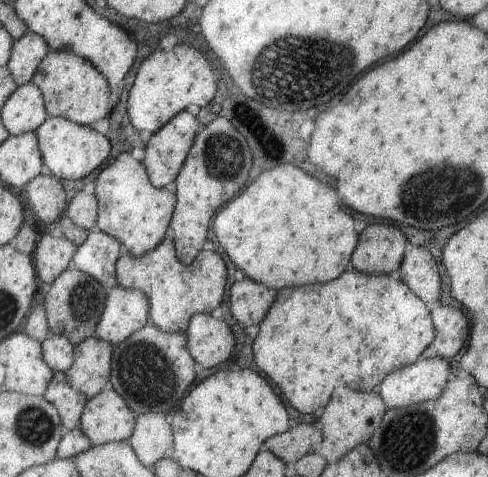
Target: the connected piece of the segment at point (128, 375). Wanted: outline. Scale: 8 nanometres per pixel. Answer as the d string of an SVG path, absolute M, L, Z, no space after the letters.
M146 324L112 347L110 386L133 413L166 414L178 407L195 377L194 360L186 343L184 332L163 332L155 325Z

